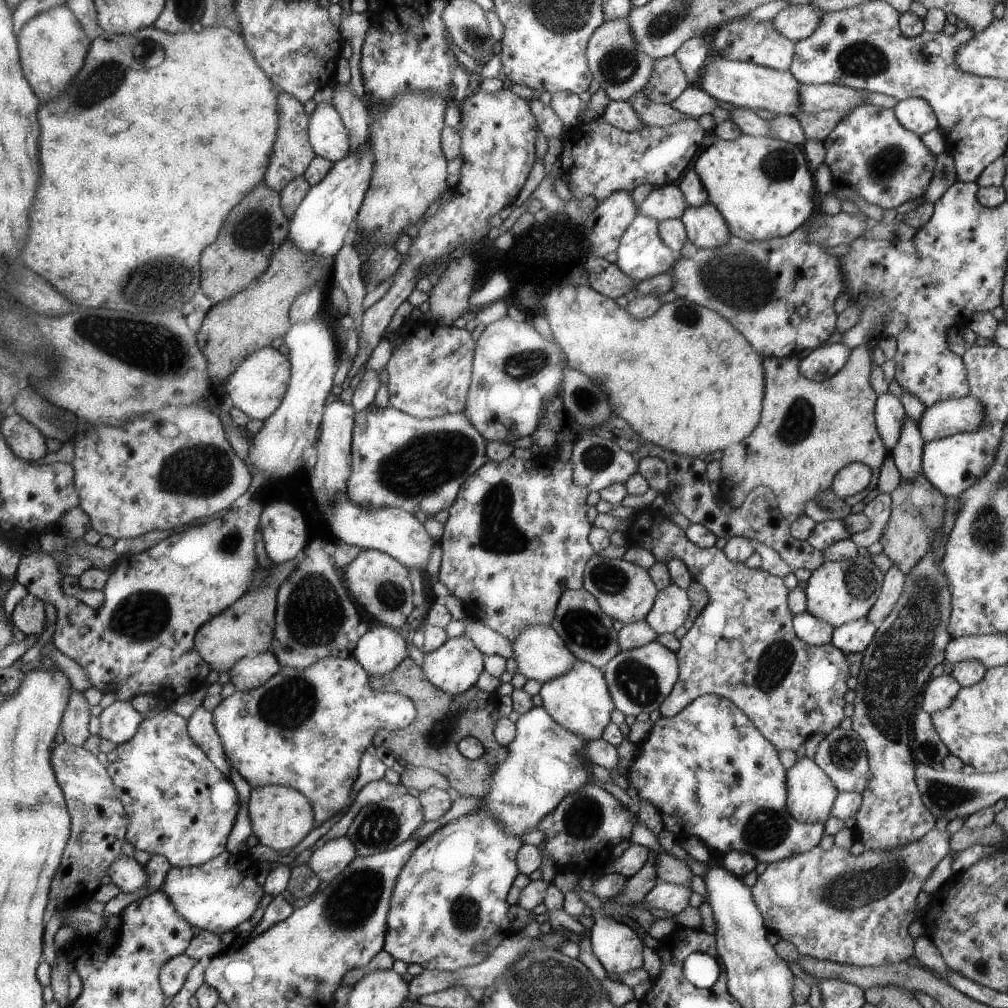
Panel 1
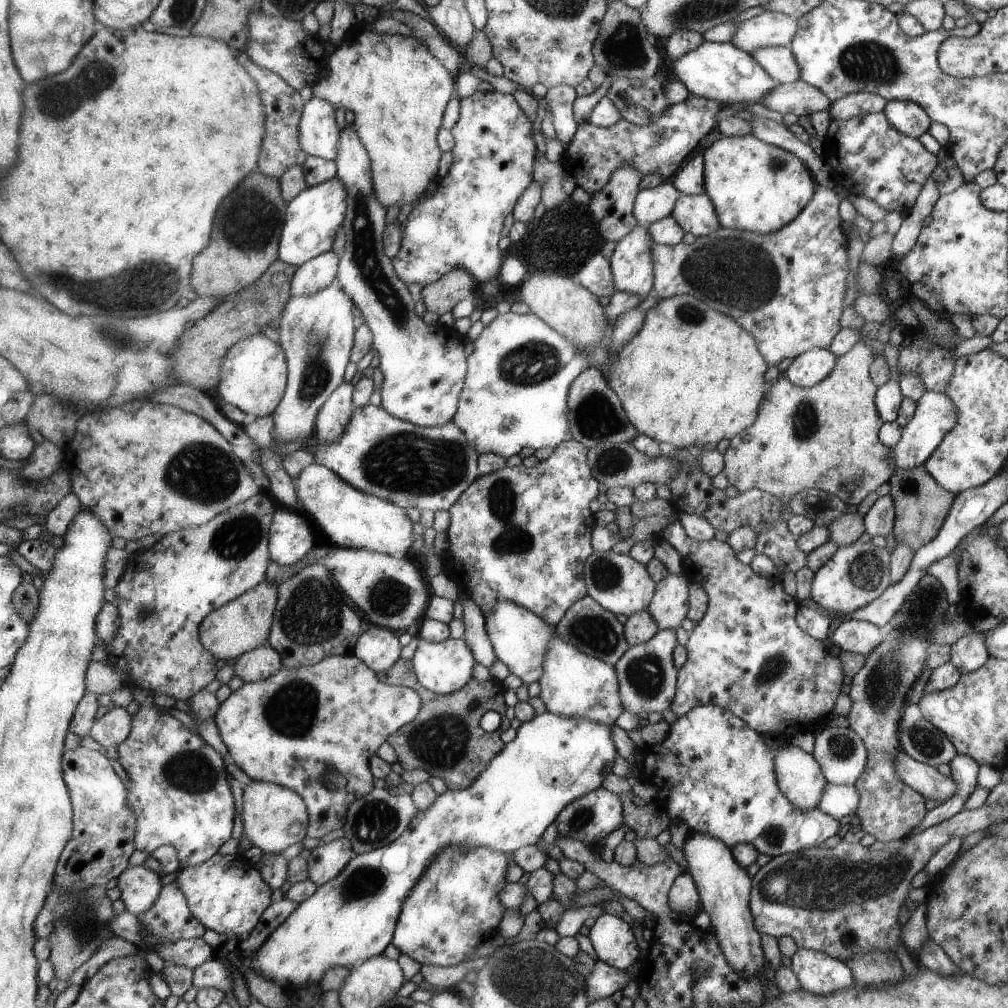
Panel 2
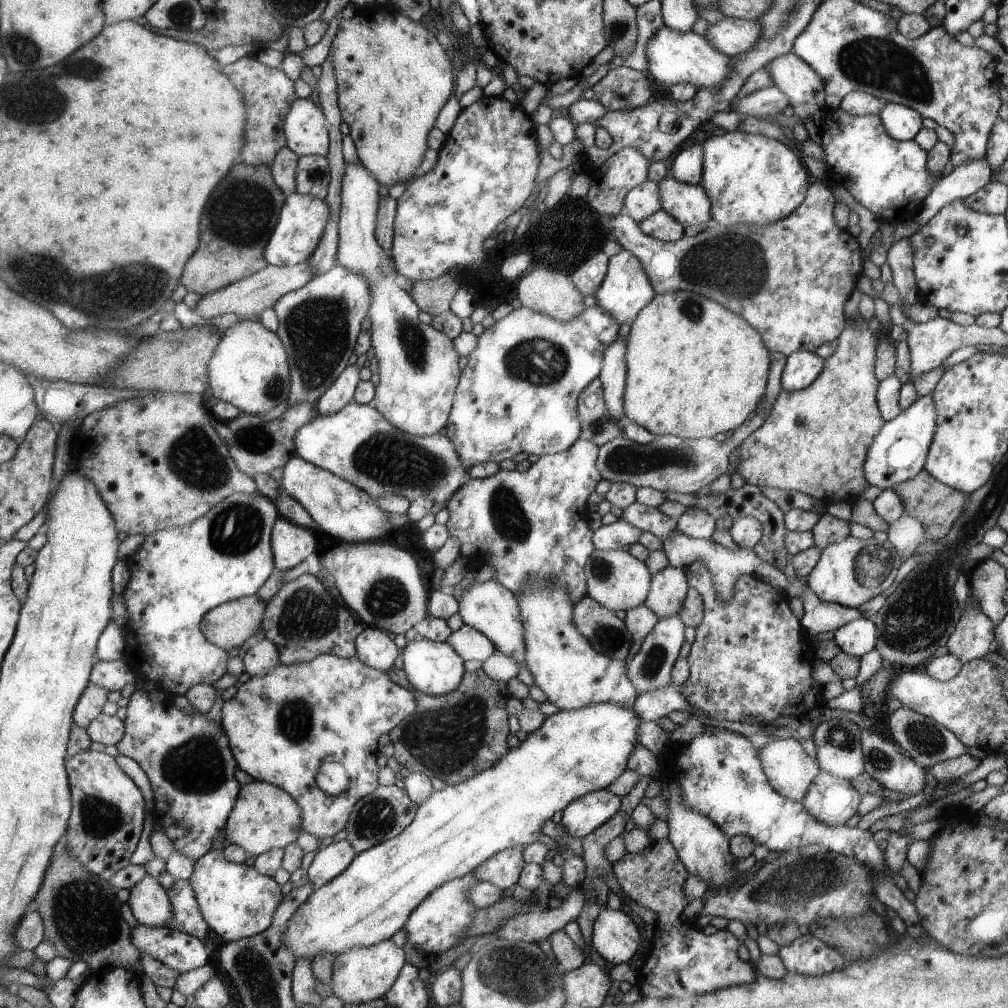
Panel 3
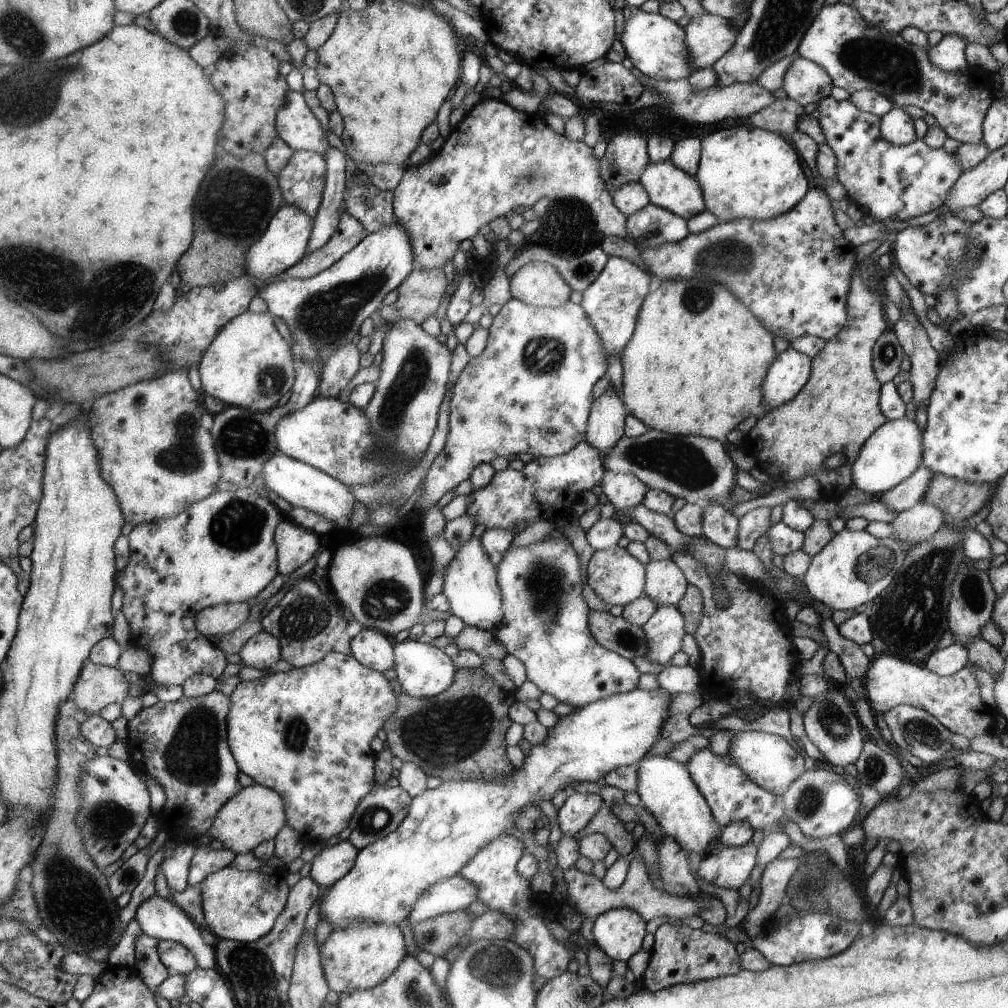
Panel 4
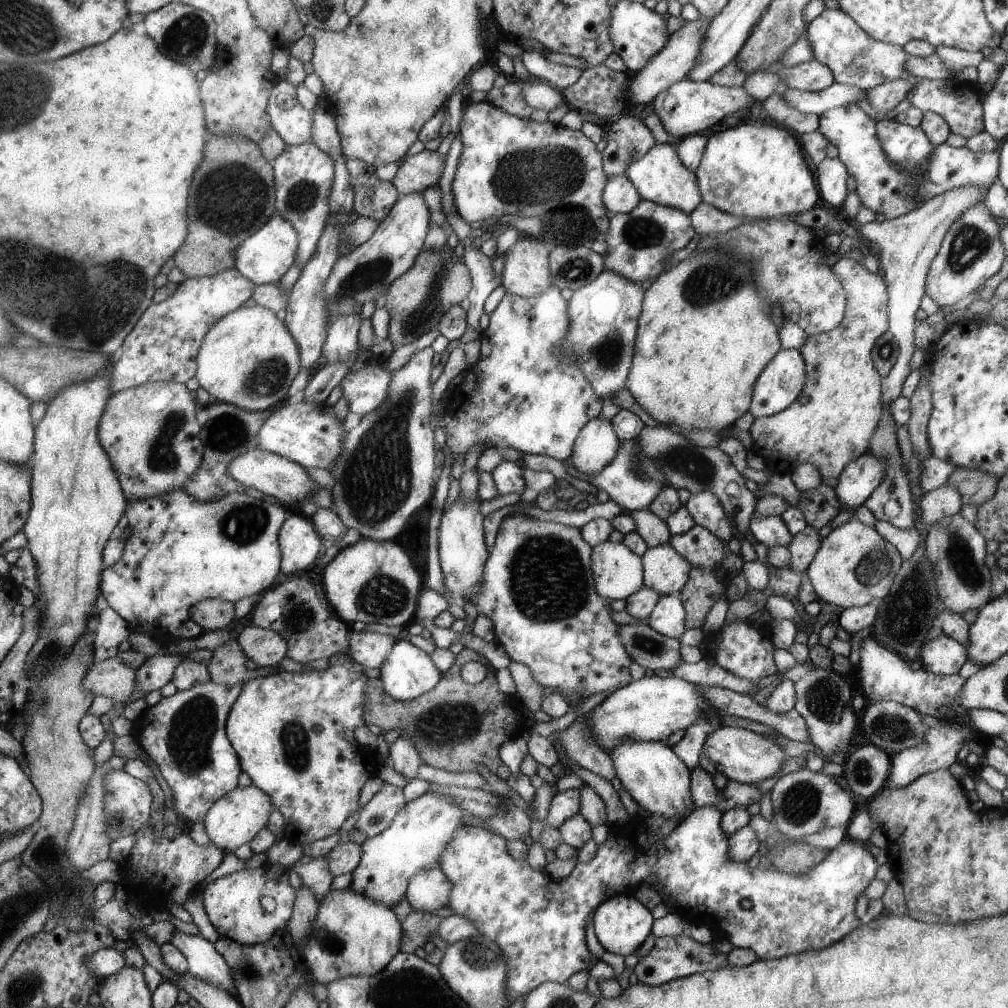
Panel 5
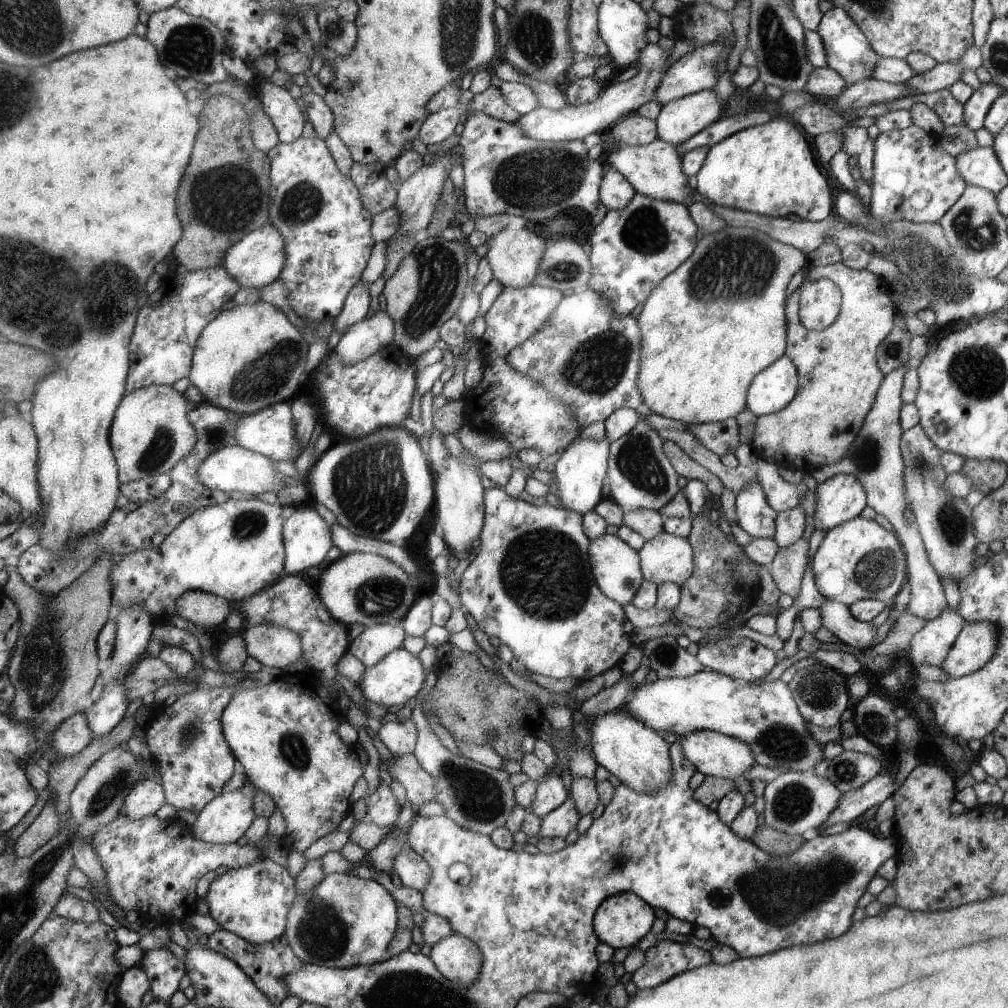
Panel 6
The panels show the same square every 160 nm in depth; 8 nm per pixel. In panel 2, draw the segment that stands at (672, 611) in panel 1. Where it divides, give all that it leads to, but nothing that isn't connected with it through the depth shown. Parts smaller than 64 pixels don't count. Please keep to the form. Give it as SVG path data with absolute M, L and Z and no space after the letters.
M683 573L668 575L655 586L653 598L646 611L658 629L677 629L687 614L687 583Z

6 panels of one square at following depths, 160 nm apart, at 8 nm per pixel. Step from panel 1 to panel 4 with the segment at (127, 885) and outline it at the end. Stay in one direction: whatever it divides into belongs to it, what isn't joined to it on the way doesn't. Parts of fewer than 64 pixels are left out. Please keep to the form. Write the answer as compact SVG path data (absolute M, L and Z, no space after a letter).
M154 893L138 906L135 918L141 923L145 934L157 937L160 940L179 941L181 944L187 945L187 948L190 948L195 953L201 968L217 968L216 947L209 946L203 940L201 927L172 900L167 900L167 898Z

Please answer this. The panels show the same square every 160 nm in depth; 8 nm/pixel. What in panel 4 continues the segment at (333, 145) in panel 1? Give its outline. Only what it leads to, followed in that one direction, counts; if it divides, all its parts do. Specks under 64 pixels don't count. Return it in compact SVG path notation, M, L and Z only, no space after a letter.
M291 90L287 93L287 98L287 102L279 109L276 122L280 137L295 151L313 151L323 155L329 145L325 140L325 133L319 127L319 122L307 107L305 96L302 92Z

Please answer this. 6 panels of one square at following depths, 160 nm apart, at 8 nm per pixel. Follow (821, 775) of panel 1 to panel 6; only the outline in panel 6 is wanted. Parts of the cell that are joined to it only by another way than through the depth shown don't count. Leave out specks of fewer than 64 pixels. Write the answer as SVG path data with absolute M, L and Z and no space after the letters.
M703 729L683 735L677 738L677 741L680 742L683 756L686 756L687 760L690 760L697 771L704 776L734 779L755 765L754 754L750 746L745 741L741 742L739 739L725 736L723 733Z

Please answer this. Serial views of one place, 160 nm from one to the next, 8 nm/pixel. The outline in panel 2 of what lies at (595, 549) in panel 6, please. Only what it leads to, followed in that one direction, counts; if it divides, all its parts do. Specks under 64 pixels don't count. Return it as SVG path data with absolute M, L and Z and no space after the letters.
M595 551L585 563L586 594L597 601L605 610L625 616L645 611L655 592L655 582L647 572L646 565L627 555L609 551Z

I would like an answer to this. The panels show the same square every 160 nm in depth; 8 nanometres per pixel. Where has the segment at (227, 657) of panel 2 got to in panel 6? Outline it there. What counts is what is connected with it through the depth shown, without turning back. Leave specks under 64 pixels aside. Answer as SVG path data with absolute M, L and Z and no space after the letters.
M189 590L178 598L177 614L199 628L217 628L231 614L234 604L219 595Z

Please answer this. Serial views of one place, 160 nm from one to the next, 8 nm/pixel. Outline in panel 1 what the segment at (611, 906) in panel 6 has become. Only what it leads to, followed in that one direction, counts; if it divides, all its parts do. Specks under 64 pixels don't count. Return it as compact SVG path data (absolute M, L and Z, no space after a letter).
M603 916L593 918L589 932L590 947L606 972L625 975L641 968L643 944L631 930L632 924Z

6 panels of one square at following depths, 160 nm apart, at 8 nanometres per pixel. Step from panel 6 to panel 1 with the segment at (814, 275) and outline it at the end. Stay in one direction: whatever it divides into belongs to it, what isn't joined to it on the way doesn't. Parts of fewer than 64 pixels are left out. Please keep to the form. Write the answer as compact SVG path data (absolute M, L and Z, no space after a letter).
M856 346L841 370L823 382L813 382L802 377L798 369L799 361L799 355L783 358L768 356L763 359L763 368L766 369L766 396L763 399L762 418L745 439L723 450L720 459L723 472L721 484L725 486L731 508L736 509L752 488L762 484L773 491L778 509L788 525L803 514L810 498L830 488L831 481L840 468L851 463L867 465L871 471L867 486L846 501L853 505L863 500L875 488L883 459L889 454L883 446L877 425L873 424L873 404L877 404L878 396L869 384L868 376L873 363L866 346Z

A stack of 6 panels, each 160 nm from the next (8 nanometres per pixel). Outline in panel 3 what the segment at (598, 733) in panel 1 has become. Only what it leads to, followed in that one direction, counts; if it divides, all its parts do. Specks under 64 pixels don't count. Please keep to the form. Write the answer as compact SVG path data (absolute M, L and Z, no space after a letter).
M532 579L521 593L515 595L515 598L524 626L526 667L534 677L534 684L545 693L547 701L566 711L597 703L613 703L628 709L634 706L634 700L639 694L630 683L624 660L611 659L591 648L586 637L575 628L572 620L573 603L570 602L570 597L563 587L556 585L552 579L545 581Z

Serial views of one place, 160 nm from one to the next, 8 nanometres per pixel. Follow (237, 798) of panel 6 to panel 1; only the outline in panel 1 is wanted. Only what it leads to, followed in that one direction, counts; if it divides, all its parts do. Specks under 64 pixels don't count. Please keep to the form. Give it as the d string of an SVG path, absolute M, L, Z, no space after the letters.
M267 785L252 790L248 802L251 827L260 844L275 851L295 848L315 827L310 800L296 788Z

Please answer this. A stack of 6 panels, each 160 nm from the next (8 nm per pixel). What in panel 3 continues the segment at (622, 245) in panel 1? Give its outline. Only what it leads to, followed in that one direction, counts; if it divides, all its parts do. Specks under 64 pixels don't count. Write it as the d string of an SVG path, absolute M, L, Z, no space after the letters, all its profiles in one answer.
M623 248L617 254L610 256L606 276L593 294L597 300L596 306L611 313L611 316L614 316L614 319L617 319L620 324L627 320L633 320L639 310L654 298L654 295L653 286L643 269L643 264L631 251Z

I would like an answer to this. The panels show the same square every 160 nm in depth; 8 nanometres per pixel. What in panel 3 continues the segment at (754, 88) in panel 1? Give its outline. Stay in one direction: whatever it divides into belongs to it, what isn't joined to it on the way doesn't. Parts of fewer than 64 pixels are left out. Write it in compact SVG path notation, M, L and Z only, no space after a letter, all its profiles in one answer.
M665 25L658 30L657 34L655 34L655 38L653 38L653 40L647 44L647 48L645 48L645 54L649 64L645 73L647 73L647 76L656 84L669 86L677 83L687 83L693 85L697 90L715 89L720 83L730 78L732 74L731 57L718 51L715 47L712 47L705 37L693 33L693 31L680 33L667 28Z

